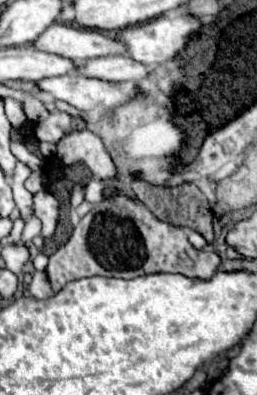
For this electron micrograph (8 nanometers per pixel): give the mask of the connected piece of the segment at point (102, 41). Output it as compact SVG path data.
M59 22L51 24L41 34L33 42L33 48L47 54L57 54L61 58L69 58L73 62L83 62L97 56L113 56L123 52L123 46L119 46L119 50L111 46L109 34L101 34L97 30L73 28Z

